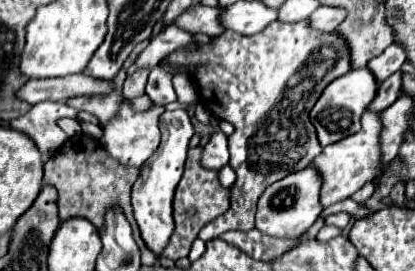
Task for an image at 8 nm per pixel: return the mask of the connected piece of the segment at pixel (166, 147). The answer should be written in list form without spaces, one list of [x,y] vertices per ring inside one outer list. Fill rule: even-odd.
[[[173,110],[173,112],[161,114],[159,128],[161,128],[161,144],[159,144],[155,156],[151,156],[151,160],[147,160],[147,164],[143,164],[143,170],[139,170],[141,174],[139,174],[139,178],[133,186],[133,194],[131,194],[131,204],[135,210],[135,220],[141,228],[141,236],[145,240],[145,244],[157,254],[163,252],[163,248],[173,232],[171,202],[173,202],[175,186],[183,174],[187,146],[193,136],[193,124],[185,110]]]

